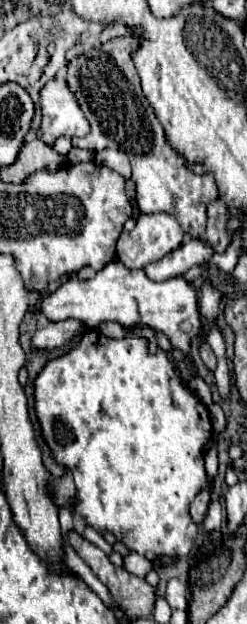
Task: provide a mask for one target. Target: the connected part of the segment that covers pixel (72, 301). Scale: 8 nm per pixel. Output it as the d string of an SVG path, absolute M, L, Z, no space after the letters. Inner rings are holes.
M118 259L110 261L104 269L96 273L94 279L88 281L72 281L68 279L56 293L44 295L38 303L38 309L50 321L76 319L86 327L98 327L102 321L118 321L124 327L130 325L146 325L150 329L162 331L174 347L184 353L190 351L190 341L200 337L202 321L198 313L198 293L192 281L186 277L170 277L164 281L152 281L144 269L128 269ZM190 321L192 329L188 333L180 331L180 323Z

